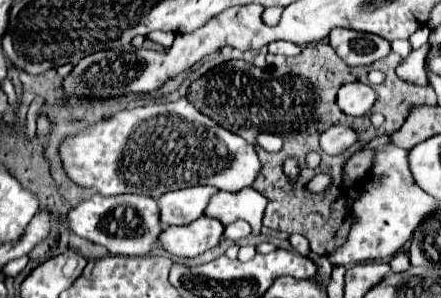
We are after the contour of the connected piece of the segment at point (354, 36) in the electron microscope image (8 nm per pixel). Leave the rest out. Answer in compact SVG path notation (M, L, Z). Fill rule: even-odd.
M345 28L331 30L329 44L347 66L369 66L391 52L391 46L385 42L385 38Z

